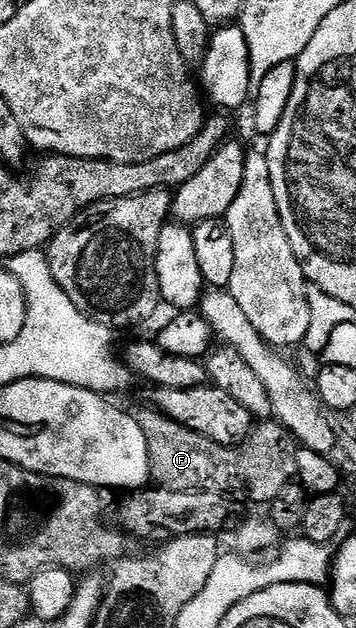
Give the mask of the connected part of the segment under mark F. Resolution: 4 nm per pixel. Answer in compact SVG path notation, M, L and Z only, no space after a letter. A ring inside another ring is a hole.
M151 406L137 411L135 418L146 436L151 483L168 491L216 492L228 498L237 496L240 500L267 505L282 491L282 486L297 479L298 441L279 422L257 423L241 444L231 448L202 438L202 434L174 422Z

